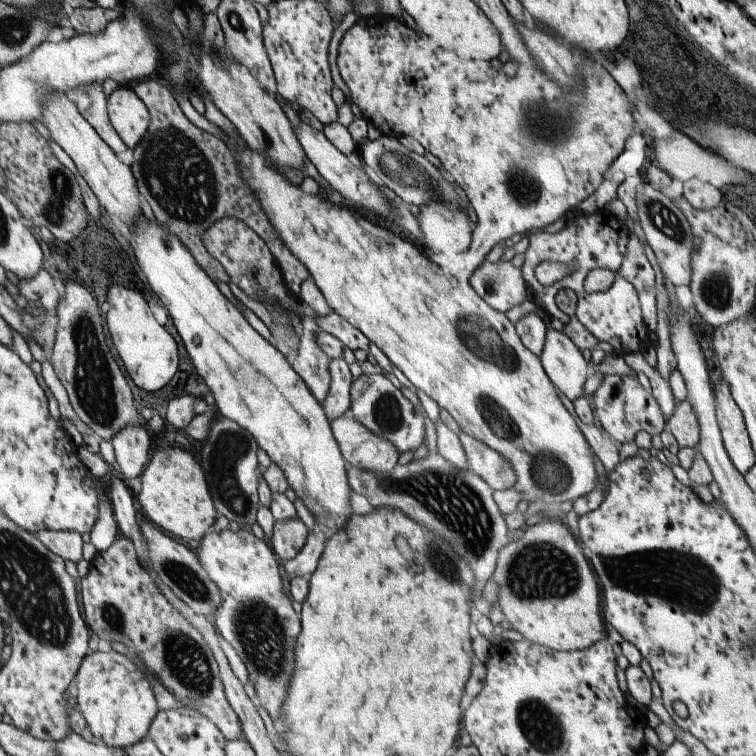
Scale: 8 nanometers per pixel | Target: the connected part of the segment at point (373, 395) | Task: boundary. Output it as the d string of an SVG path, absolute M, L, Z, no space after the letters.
M362 374L351 385L351 406L354 419L380 439L388 440L398 453L416 451L424 442L424 416L404 398L401 390L382 374Z

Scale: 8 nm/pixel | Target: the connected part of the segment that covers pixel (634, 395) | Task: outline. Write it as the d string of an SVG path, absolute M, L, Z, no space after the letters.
M604 376L601 386L590 397L596 420L605 432L618 443L634 441L640 432L649 436L662 435L667 430L664 414L650 390L646 390L639 380L631 376Z

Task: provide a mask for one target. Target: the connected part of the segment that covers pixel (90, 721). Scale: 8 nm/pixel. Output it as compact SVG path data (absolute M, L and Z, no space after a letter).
M95 651L83 659L76 675L74 696L96 741L120 751L148 734L156 717L156 700L150 682L134 660L117 651Z

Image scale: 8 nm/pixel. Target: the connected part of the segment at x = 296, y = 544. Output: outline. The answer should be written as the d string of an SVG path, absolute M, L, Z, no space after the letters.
M299 518L285 522L275 522L271 540L272 549L280 560L290 561L306 545L309 531Z

